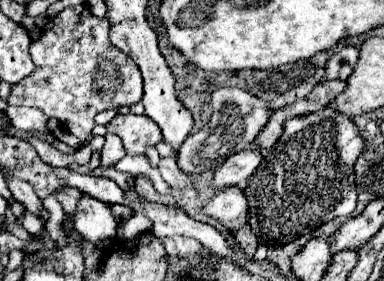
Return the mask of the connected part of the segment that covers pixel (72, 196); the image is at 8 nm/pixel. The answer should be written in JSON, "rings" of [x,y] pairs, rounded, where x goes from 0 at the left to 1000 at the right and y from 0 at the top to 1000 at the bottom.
{"rings":[[[167,662],[167,669],[156,669],[156,676],[146,683],[146,705],[151,705],[151,719],[161,726],[161,740],[167,740],[167,754],[172,754],[177,769],[198,762],[198,726],[203,726],[203,705],[208,705],[208,676],[203,676],[203,669]]]}

